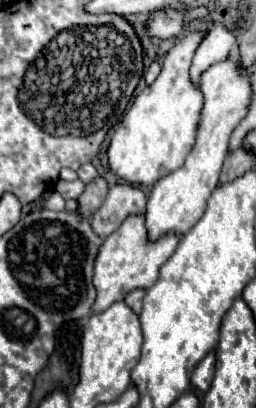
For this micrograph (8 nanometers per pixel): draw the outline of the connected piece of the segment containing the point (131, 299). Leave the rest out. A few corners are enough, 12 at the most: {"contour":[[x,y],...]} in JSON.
{"contour":[[134,289],[126,295],[126,305],[142,311],[144,289]]}

